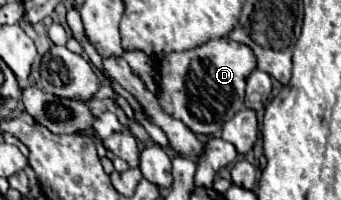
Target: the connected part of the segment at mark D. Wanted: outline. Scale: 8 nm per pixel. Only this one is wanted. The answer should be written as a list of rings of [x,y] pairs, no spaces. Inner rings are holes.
[[[230,38],[208,40],[194,50],[164,54],[158,58],[158,102],[168,116],[184,122],[194,134],[214,136],[228,118],[244,108],[246,78],[254,68],[254,52],[246,44]]]

